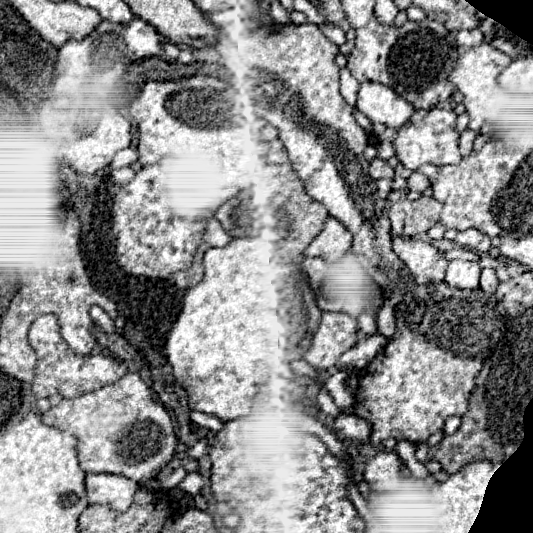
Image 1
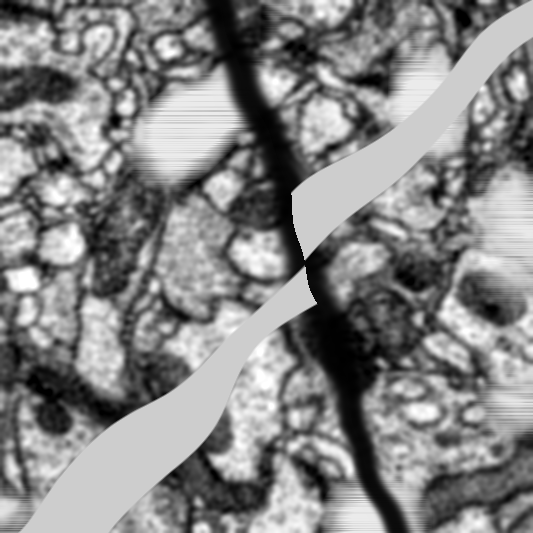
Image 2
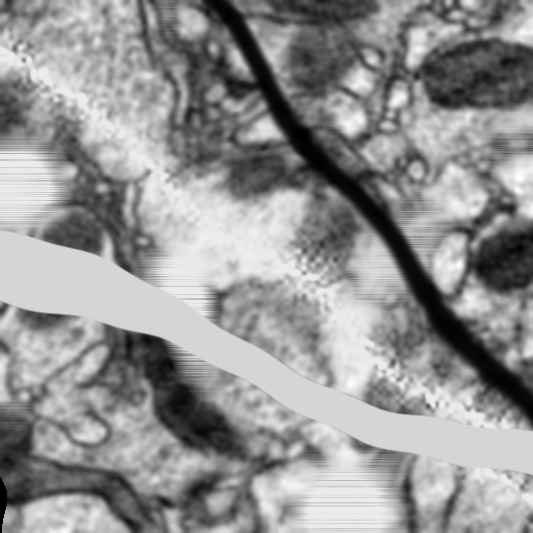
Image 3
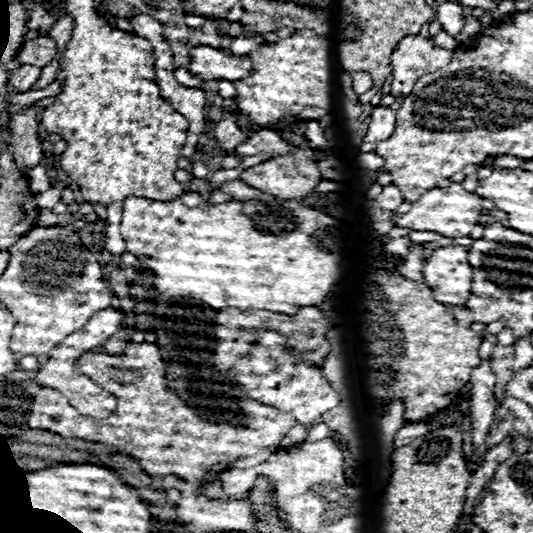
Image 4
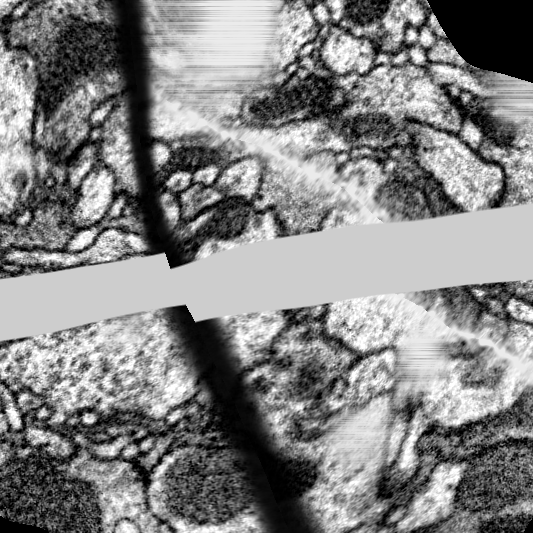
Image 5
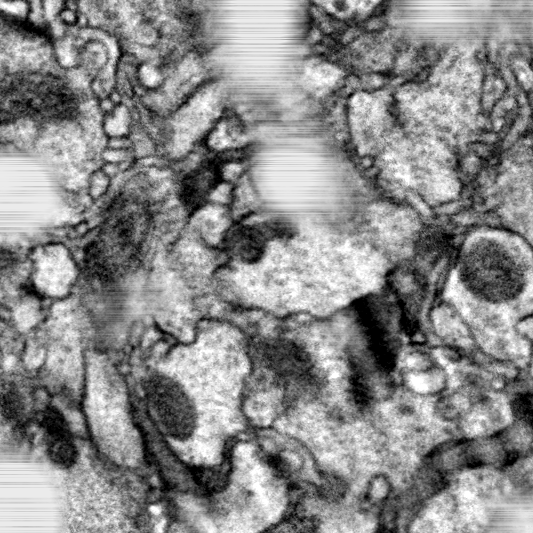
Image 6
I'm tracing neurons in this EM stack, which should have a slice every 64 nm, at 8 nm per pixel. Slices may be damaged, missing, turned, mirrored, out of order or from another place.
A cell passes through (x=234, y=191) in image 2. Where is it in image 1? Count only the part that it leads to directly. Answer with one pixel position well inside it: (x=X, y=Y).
(x=330, y=242)

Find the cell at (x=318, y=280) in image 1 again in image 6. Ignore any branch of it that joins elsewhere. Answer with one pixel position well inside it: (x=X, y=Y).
(x=244, y=201)

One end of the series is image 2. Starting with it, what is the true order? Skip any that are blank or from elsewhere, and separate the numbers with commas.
2, 6, 5, 4, 3, 1

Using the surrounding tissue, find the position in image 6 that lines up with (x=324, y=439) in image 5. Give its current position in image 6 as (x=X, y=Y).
(x=314, y=404)

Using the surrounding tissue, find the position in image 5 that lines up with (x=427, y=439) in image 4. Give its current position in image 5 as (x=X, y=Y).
(x=486, y=129)

